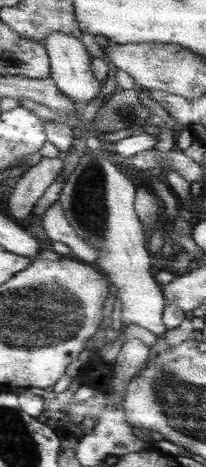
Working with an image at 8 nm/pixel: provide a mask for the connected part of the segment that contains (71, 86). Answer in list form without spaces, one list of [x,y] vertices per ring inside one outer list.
[[[51,33],[49,37],[46,37],[44,47],[48,52],[50,77],[53,83],[66,98],[75,103],[76,110],[83,112],[101,91],[102,82],[94,77],[92,71],[92,56],[89,55],[81,40],[63,33]]]

